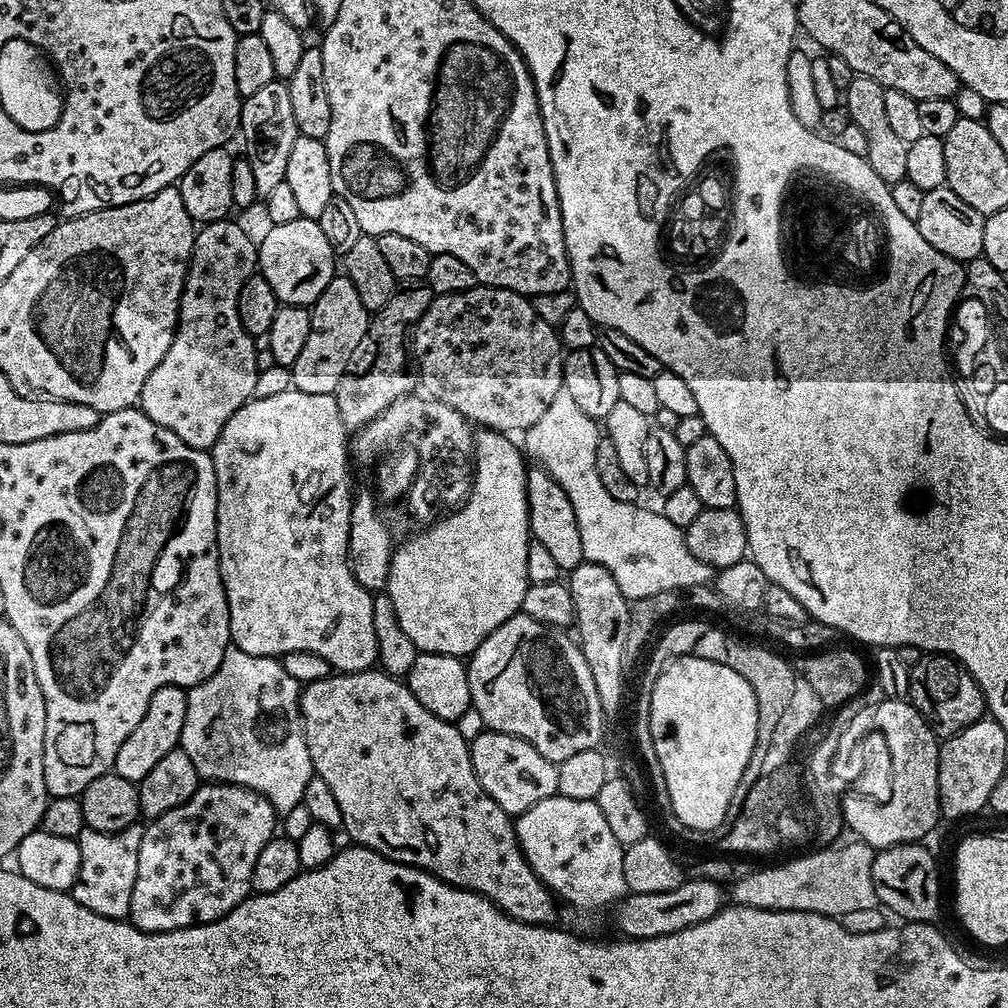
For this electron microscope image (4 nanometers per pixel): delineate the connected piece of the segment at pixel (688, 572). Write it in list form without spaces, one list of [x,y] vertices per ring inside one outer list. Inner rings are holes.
[[[561,391],[554,394],[554,402],[546,409],[546,414],[534,422],[527,432],[523,433],[522,444],[527,455],[533,456],[535,463],[545,468],[566,490],[566,498],[570,498],[570,506],[574,506],[574,518],[578,518],[578,534],[582,534],[582,550],[585,561],[596,563],[605,567],[614,576],[618,588],[629,602],[635,602],[642,598],[650,598],[650,594],[662,594],[663,592],[678,592],[708,584],[713,579],[714,570],[706,566],[706,562],[698,562],[694,554],[686,546],[684,529],[674,526],[670,518],[664,516],[663,511],[651,512],[648,508],[640,508],[639,503],[627,504],[618,502],[618,498],[610,498],[610,493],[602,487],[602,481],[598,478],[598,470],[594,466],[594,450],[598,450],[598,442],[602,439],[602,428],[591,416],[587,416],[574,402],[570,393]]]

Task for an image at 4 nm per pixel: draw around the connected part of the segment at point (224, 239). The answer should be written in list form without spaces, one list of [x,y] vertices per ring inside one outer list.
[[[232,218],[215,220],[203,225],[197,231],[192,260],[188,264],[188,277],[184,279],[184,289],[180,295],[180,318],[176,321],[176,333],[170,342],[170,350],[166,350],[166,358],[162,358],[162,362],[158,362],[158,366],[154,366],[154,370],[150,370],[150,378],[146,378],[146,386],[142,386],[142,394],[138,401],[140,411],[146,414],[146,418],[150,418],[150,422],[158,422],[158,426],[166,426],[166,430],[170,430],[170,434],[178,434],[178,438],[182,438],[182,442],[186,442],[186,446],[194,446],[205,450],[212,449],[216,445],[218,434],[222,434],[229,418],[254,397],[254,382],[258,371],[258,363],[256,364],[257,341],[244,329],[238,318],[238,294],[242,290],[242,282],[246,282],[246,278],[250,278],[257,271],[257,268],[257,241],[255,239],[251,240],[248,237],[247,230],[242,225],[235,224]]]

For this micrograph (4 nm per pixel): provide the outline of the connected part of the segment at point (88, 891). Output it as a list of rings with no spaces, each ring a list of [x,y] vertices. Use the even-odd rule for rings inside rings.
[[[140,822],[117,832],[103,832],[87,826],[82,829],[78,837],[82,862],[70,894],[86,906],[86,910],[94,910],[94,914],[111,920],[123,920],[128,916],[134,878],[138,878],[138,846],[142,846],[144,829],[145,825]]]

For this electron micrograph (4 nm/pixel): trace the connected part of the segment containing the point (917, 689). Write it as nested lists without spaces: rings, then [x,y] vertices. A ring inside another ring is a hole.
[[[924,654],[908,674],[907,699],[922,714],[937,737],[947,738],[985,719],[984,691],[959,660],[948,654]]]

